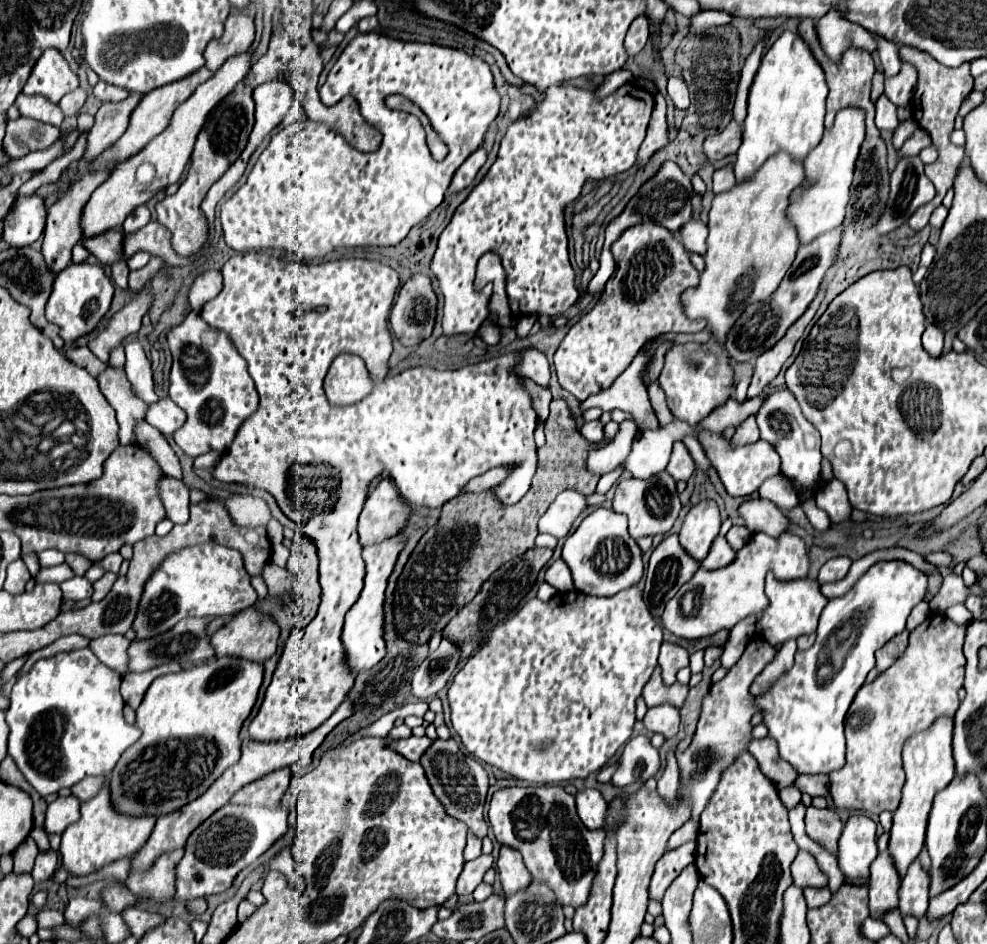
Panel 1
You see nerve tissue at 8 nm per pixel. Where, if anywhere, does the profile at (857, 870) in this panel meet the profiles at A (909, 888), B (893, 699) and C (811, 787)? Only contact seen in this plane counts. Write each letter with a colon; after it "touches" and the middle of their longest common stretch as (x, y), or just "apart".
A: apart
B: touches (862, 813)
C: apart

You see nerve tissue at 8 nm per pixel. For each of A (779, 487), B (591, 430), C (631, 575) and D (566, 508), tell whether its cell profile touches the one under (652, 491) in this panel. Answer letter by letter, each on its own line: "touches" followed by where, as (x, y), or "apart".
A: apart
B: apart
C: touches (626, 522)
D: apart

